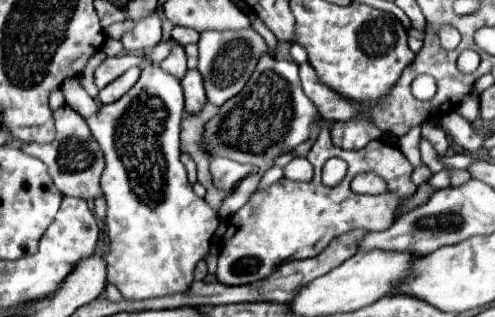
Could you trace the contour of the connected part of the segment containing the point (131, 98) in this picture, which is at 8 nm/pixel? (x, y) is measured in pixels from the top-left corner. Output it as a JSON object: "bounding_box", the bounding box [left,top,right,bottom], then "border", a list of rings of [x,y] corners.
{"bounding_box":[86,65,218,301],"border":[[[148,65],[142,69],[136,85],[118,101],[102,105],[100,111],[86,119],[88,127],[104,153],[104,173],[100,187],[108,203],[108,237],[110,251],[106,253],[108,283],[116,285],[124,299],[142,301],[154,297],[166,297],[174,293],[186,293],[194,281],[196,263],[202,261],[212,243],[212,235],[218,227],[216,211],[200,199],[186,177],[186,169],[180,161],[180,121],[184,117],[184,95],[180,81],[168,75],[160,67]]]}

